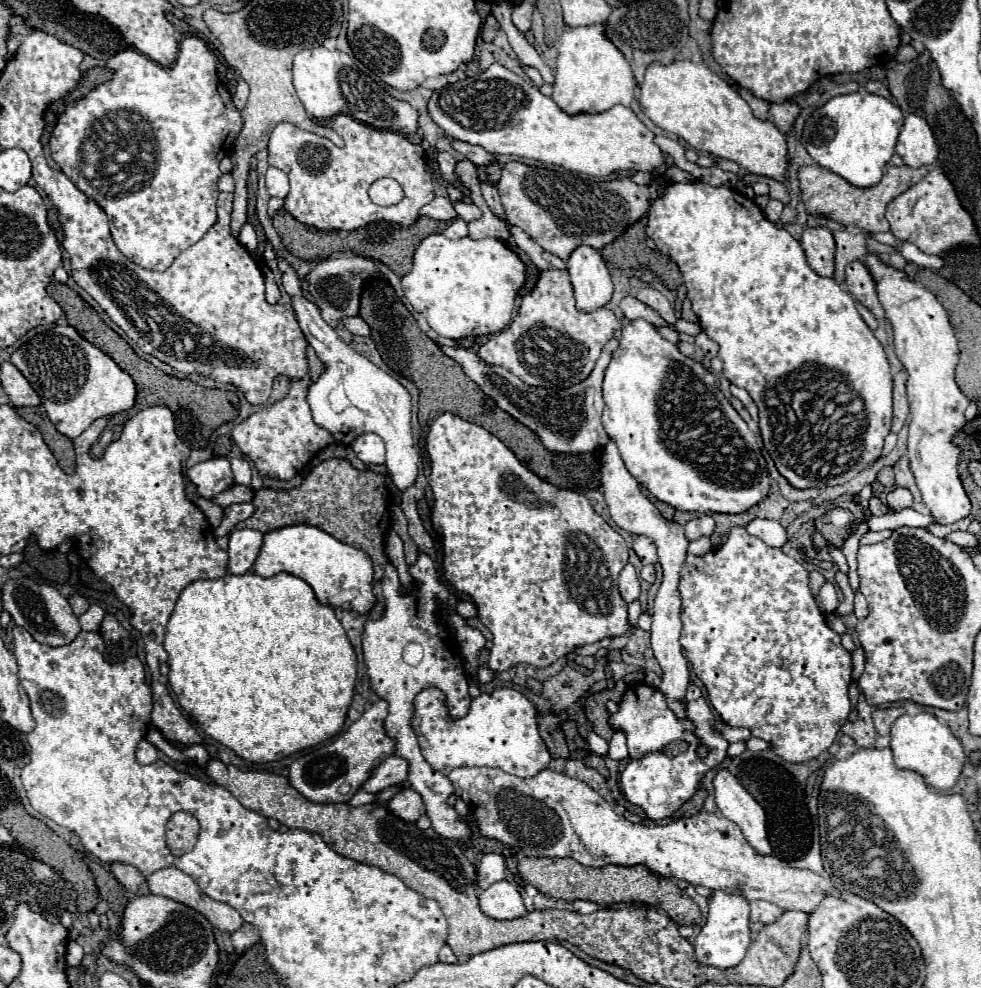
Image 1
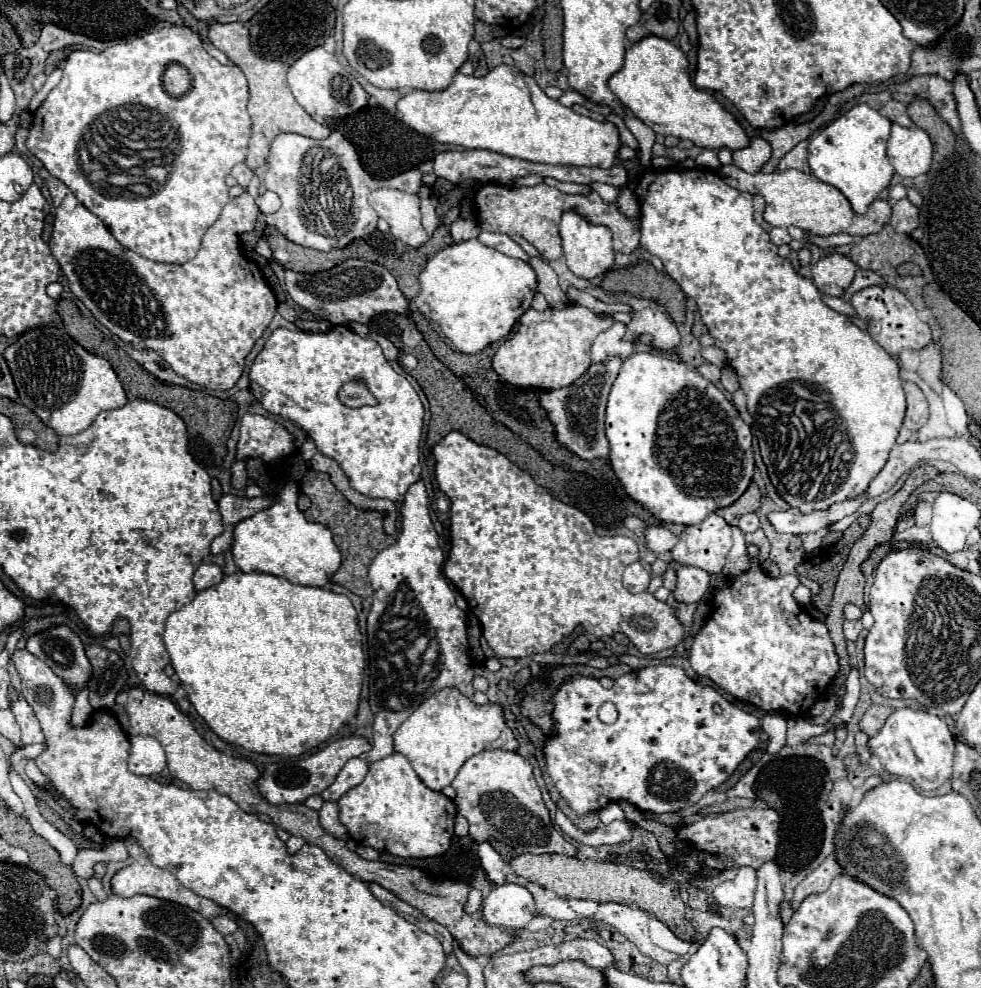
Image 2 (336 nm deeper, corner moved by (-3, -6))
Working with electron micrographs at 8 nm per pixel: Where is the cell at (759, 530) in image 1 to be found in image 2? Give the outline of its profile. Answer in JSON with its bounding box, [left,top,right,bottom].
[739,514,759,534]

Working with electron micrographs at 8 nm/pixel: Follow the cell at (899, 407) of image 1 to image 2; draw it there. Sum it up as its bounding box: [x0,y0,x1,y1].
[897,382,929,444]

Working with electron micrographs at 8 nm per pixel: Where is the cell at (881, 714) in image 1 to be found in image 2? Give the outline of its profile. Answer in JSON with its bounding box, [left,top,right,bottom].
[859,706,893,736]

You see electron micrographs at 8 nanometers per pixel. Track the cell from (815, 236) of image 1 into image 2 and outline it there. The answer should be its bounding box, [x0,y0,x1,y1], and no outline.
[811,252,857,296]

